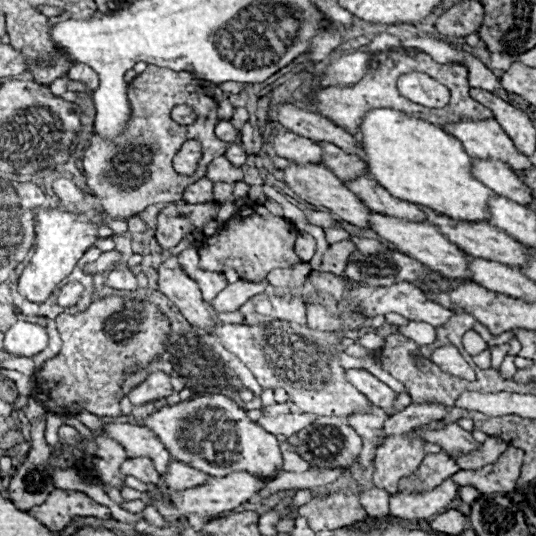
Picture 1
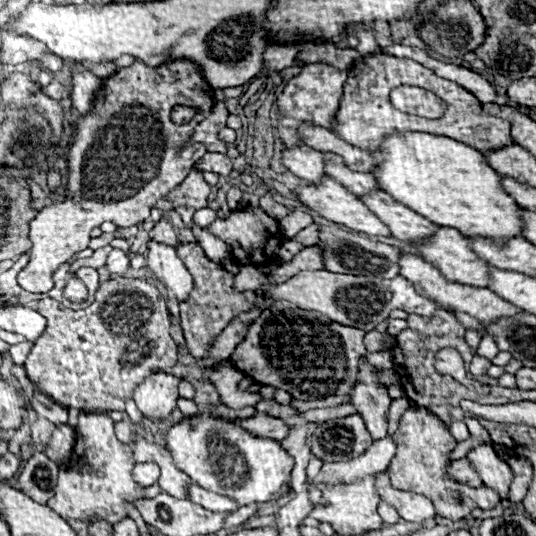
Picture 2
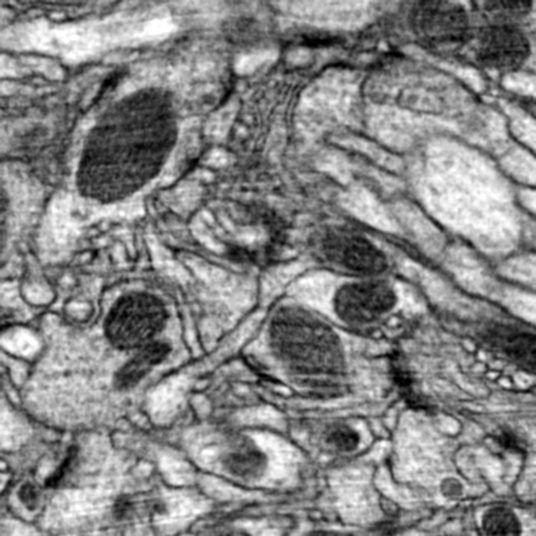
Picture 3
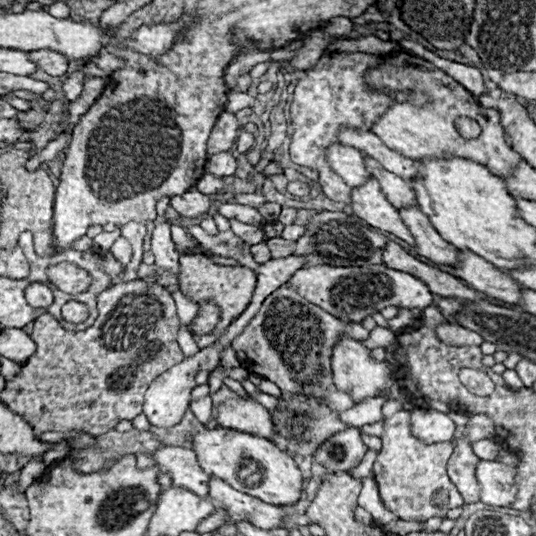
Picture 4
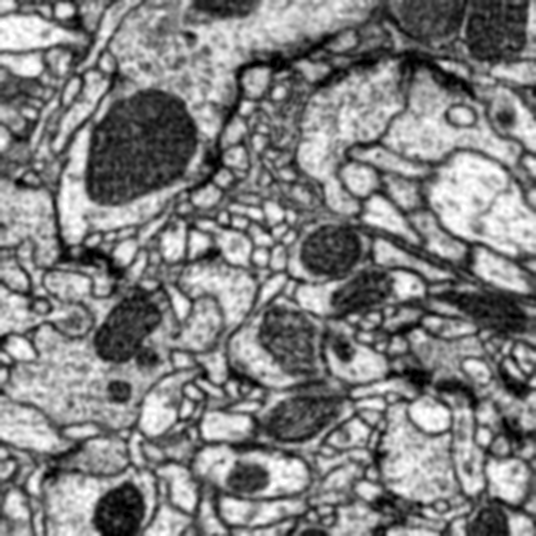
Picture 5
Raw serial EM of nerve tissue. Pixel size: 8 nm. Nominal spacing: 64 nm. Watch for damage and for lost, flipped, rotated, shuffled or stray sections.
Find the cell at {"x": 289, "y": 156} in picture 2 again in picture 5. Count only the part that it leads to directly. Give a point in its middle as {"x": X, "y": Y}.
{"x": 362, "y": 181}

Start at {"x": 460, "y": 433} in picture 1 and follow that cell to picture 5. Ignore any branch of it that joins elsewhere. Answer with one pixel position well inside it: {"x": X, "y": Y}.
{"x": 506, "y": 479}

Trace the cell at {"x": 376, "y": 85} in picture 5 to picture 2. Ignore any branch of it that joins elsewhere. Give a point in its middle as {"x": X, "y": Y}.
{"x": 312, "y": 97}

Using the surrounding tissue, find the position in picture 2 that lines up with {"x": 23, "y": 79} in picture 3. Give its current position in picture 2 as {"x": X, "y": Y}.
{"x": 17, "y": 65}

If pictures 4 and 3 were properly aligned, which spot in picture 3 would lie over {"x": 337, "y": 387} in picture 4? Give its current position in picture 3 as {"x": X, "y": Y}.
{"x": 349, "y": 387}

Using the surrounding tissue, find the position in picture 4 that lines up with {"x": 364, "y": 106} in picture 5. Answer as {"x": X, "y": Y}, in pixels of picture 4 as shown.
{"x": 358, "y": 95}

